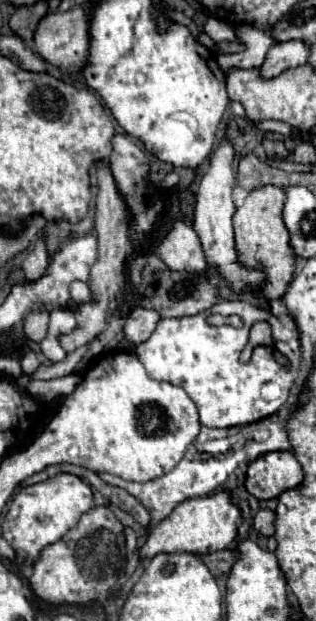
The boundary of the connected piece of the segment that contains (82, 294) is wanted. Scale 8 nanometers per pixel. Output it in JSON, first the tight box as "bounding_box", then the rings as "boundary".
{"bounding_box":[70,281,93,305],"boundary":[[[75,281],[70,286],[71,299],[77,303],[77,305],[83,305],[87,301],[93,299],[91,295],[91,287],[87,283],[81,283],[81,281]]]}

